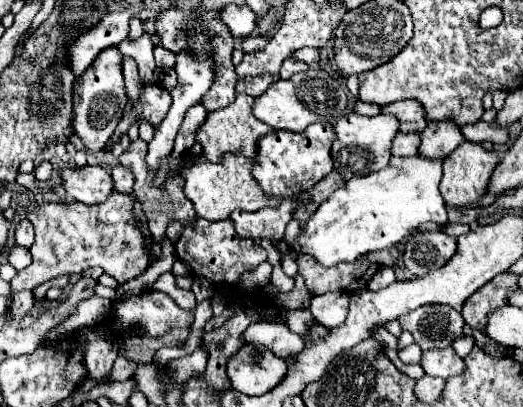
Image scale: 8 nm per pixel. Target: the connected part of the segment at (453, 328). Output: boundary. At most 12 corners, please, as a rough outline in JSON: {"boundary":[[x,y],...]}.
{"boundary":[[432,304],[398,322],[422,350],[460,338],[464,318]]}

